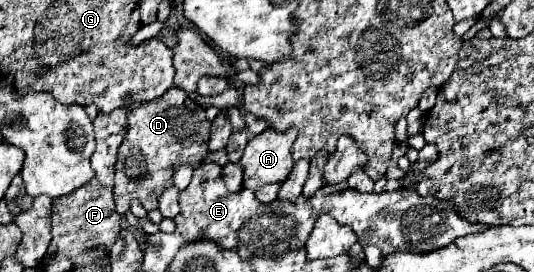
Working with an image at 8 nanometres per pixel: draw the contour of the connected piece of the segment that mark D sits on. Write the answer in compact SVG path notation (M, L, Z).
M171 86L161 98L157 98L157 102L145 102L141 106L133 106L129 110L129 130L125 134L125 140L119 146L119 158L117 158L117 166L115 166L115 210L119 214L125 214L129 210L131 200L139 200L143 204L145 210L153 210L157 208L157 194L161 194L161 190L167 190L173 186L171 182L171 172L173 172L173 162L179 156L185 156L185 162L195 166L197 162L201 162L207 156L207 140L209 140L209 126L211 122L207 122L205 118L205 110L201 106L197 106L187 92Z

